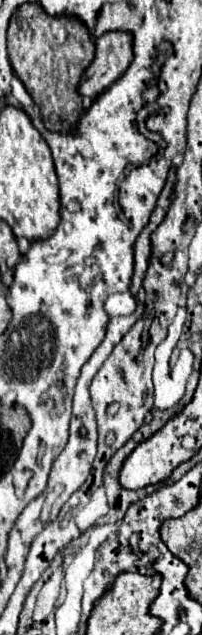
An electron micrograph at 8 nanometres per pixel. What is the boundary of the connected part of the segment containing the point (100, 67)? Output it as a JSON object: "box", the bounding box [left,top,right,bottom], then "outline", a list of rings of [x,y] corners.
{"box":[79,31,133,97],"outline":[[[109,31],[95,39],[95,59],[81,79],[79,93],[97,97],[113,85],[133,61],[133,37],[127,31]]]}

